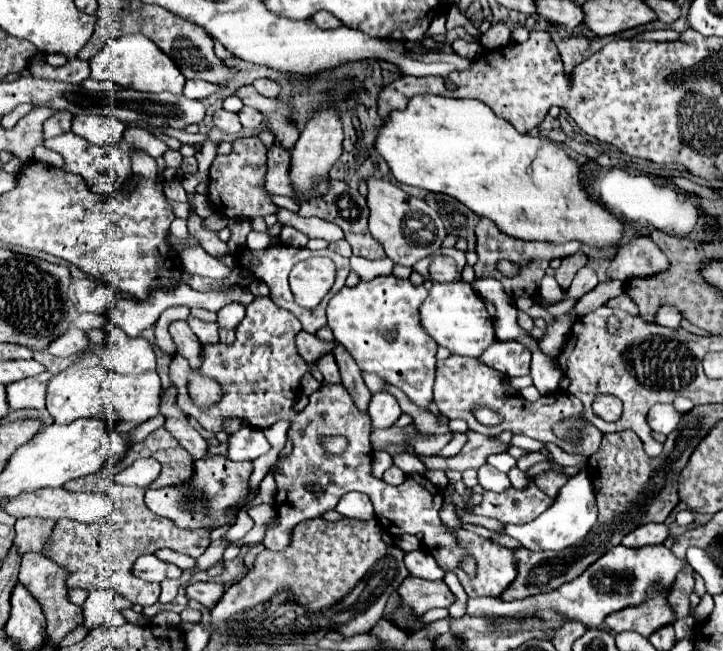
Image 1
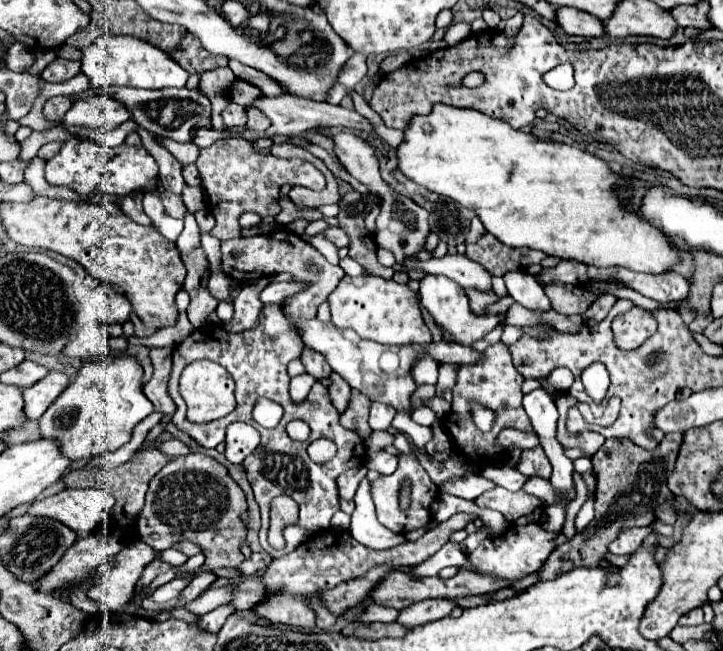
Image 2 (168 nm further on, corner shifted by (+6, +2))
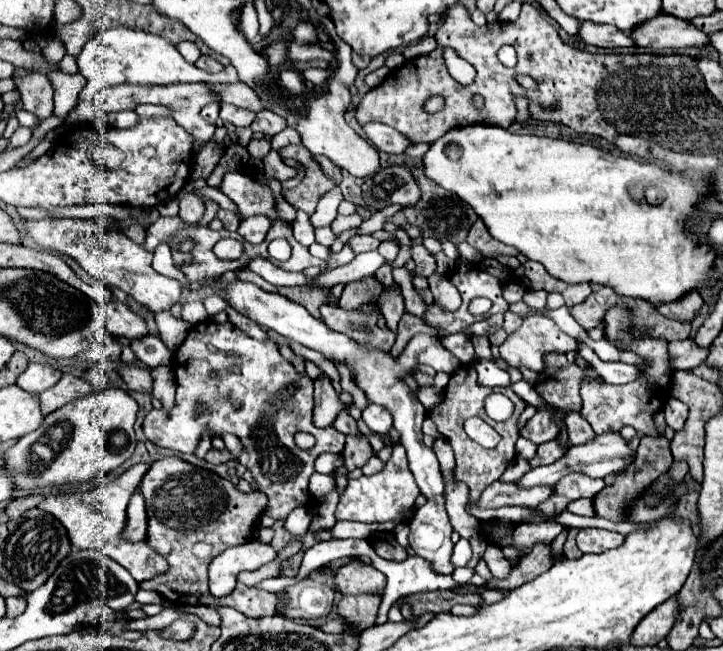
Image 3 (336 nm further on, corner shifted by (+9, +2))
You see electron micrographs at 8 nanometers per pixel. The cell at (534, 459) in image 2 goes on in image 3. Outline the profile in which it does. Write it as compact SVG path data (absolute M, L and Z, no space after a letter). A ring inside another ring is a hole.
M551 440L551 442L545 442L545 444L539 444L537 446L537 454L529 460L531 468L533 466L543 466L543 464L551 464L555 460L559 460L563 456L563 448L557 440Z

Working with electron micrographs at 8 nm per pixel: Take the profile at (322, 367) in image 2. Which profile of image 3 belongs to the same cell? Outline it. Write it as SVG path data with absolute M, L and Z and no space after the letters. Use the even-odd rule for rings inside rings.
M323 374L321 378L317 378L313 382L315 382L313 422L315 422L315 426L331 426L331 422L343 408L343 402L337 398L337 392L327 374Z

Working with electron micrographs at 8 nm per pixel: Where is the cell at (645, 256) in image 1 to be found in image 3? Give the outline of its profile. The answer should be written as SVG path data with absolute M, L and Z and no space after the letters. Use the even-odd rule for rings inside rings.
M693 290L691 294L685 294L683 298L679 298L679 302L663 302L663 306L659 306L661 314L667 318L677 318L677 320L685 320L691 322L695 318L695 312L703 306L703 298L697 290Z

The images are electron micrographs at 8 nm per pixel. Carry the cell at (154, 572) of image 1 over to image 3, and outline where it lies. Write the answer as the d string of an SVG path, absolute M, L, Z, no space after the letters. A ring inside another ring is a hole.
M169 456L151 464L149 472L141 482L141 494L145 498L149 518L145 544L157 550L169 564L167 574L159 574L159 578L141 582L141 588L153 590L171 602L175 602L179 594L191 588L191 602L175 604L225 604L239 610L241 614L247 614L249 618L275 614L277 596L271 592L261 592L237 583L231 594L217 600L207 590L207 566L211 564L211 558L219 556L223 550L231 546L245 544L253 538L257 518L267 504L263 492L253 490L251 494L243 494L235 488L235 484L231 484L231 480L225 480L211 470L197 468L177 456ZM181 536L191 536L191 546L185 544Z

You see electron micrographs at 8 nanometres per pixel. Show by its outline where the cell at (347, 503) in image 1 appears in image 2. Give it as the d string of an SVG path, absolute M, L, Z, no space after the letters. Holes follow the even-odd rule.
M360 466L360 468L352 468L352 470L344 472L344 474L340 474L336 478L336 486L338 486L340 498L354 500L354 492L356 492L360 480L366 476L366 472L368 472L368 468L366 466Z

